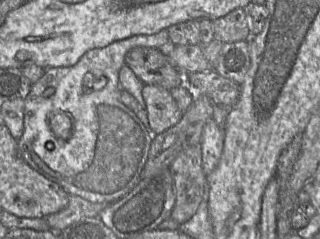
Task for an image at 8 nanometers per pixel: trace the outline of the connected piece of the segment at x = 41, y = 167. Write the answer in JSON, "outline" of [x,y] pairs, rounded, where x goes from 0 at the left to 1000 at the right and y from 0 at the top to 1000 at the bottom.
{"outline":[[[509,121],[478,146],[419,146],[403,159],[369,167],[322,201],[297,201],[272,213],[247,255],[216,280],[166,280],[138,289],[138,310],[106,351],[84,406],[75,414],[75,548],[56,582],[56,632],[63,657],[116,724],[153,757],[178,766],[200,799],[231,820],[247,820],[284,849],[353,849],[397,816],[438,757],[441,720],[459,678],[478,552],[466,552],[425,485],[425,477],[391,444],[375,418],[381,364],[372,347],[372,293],[391,272],[391,230],[403,209],[428,192],[478,197],[491,205],[522,201],[531,163],[522,121]]]}

